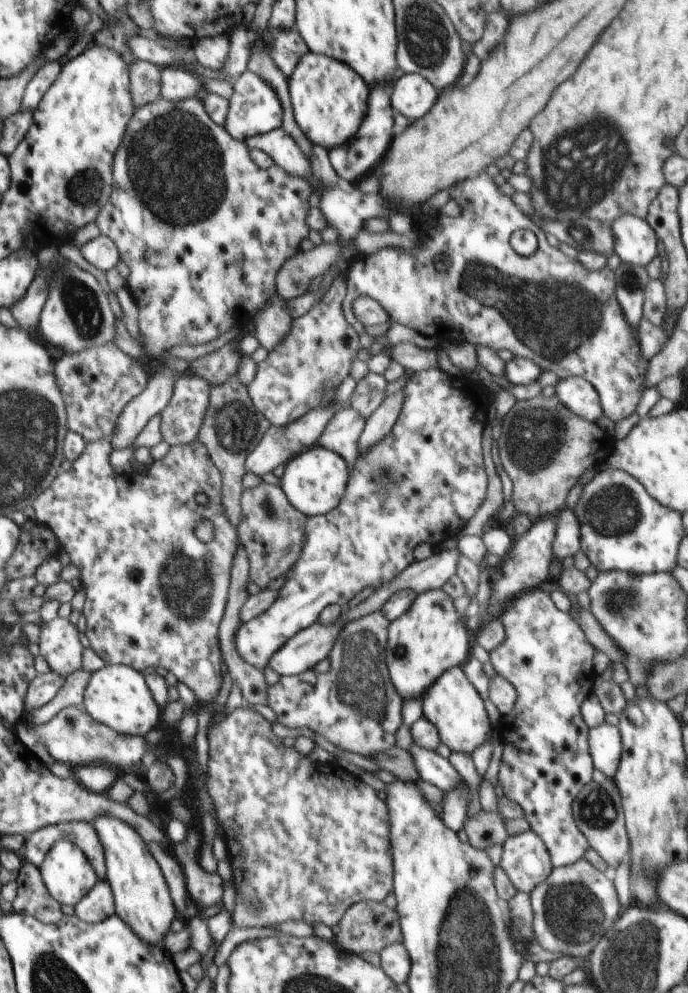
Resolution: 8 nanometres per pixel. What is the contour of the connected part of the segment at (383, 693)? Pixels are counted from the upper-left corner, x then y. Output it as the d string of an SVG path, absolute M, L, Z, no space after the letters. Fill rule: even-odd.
M378 611L349 622L330 651L331 670L318 673L310 669L299 675L282 675L276 684L267 686L267 705L274 710L277 722L288 728L310 728L343 750L374 757L395 746L394 734L402 724L403 700L394 688L387 669L385 646L388 627L392 621Z

